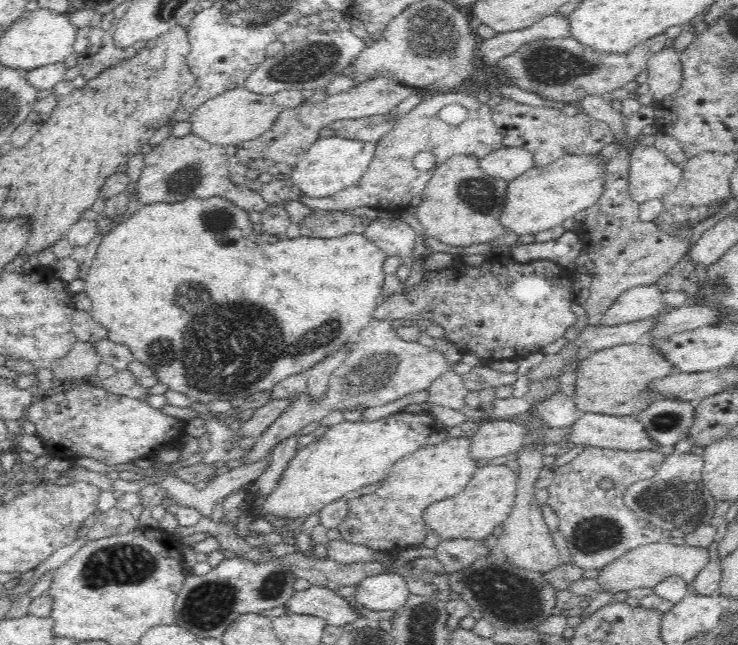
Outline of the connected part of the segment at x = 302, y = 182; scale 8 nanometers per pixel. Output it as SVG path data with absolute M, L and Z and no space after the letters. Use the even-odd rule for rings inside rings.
M320 138L302 156L291 180L308 198L328 198L355 186L373 161L377 144L348 138Z

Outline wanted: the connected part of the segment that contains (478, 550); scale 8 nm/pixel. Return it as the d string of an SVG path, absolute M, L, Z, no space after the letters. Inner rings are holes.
M450 539L441 540L435 548L435 557L444 566L446 572L465 569L474 561L492 553L483 540Z

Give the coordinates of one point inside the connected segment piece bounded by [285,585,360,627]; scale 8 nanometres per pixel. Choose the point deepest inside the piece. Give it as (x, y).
(321, 602)

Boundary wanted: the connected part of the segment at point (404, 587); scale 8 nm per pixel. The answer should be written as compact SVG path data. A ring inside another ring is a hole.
M386 572L363 578L356 585L355 602L368 610L402 609L409 598L409 588L406 579L400 572Z

